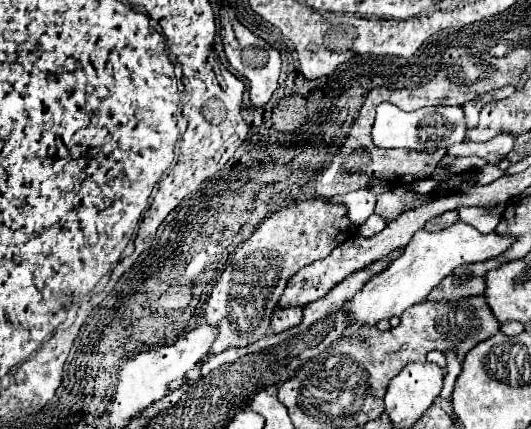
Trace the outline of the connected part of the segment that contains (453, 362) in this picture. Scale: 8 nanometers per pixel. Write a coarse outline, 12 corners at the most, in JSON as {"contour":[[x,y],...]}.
{"contour":[[446,351],[446,379],[440,399],[450,401],[454,381],[460,373],[456,351]]}

